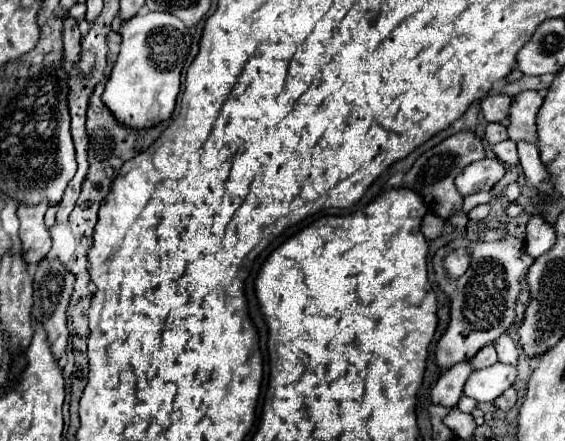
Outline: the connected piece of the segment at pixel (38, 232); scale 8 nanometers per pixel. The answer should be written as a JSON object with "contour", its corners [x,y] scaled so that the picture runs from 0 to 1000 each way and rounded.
{"contour":[[[71,456],[64,465],[32,465],[32,497],[35,497],[35,546],[39,546],[39,574],[46,578],[46,592],[64,601],[71,587],[78,587],[92,560],[88,528],[78,510],[78,483],[85,474],[85,456]]]}

